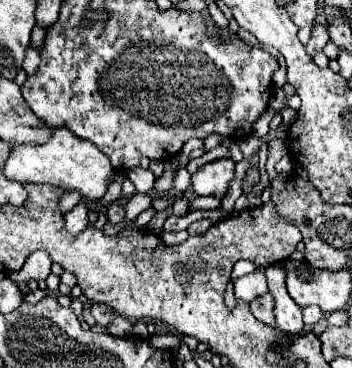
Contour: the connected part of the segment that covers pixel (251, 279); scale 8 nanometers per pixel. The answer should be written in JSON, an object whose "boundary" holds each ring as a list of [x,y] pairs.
{"boundary":[[[262,270],[246,274],[242,278],[238,278],[234,282],[234,294],[236,298],[244,300],[244,302],[252,302],[254,298],[268,294],[268,284],[266,284],[266,276]]]}

